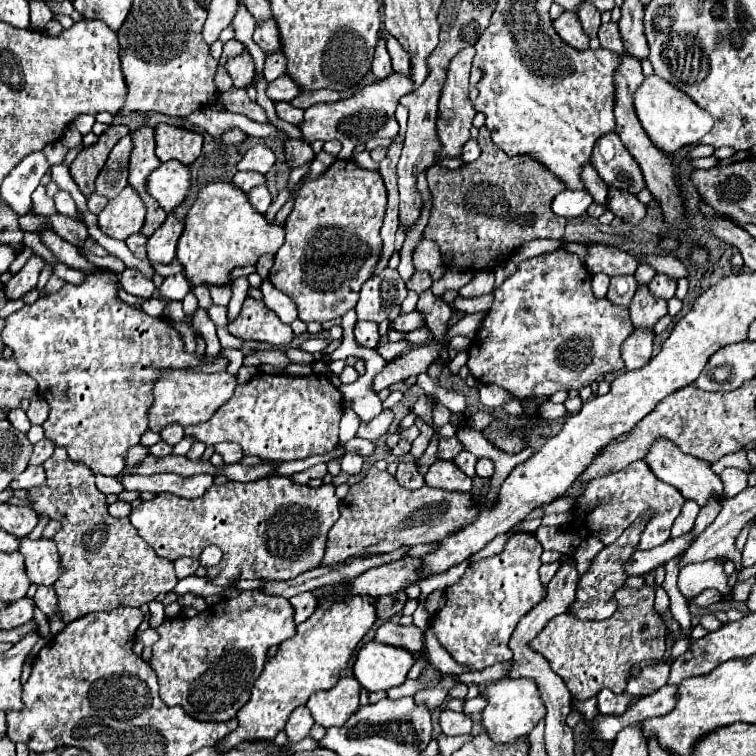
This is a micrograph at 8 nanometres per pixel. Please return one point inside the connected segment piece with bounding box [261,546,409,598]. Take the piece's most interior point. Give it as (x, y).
(322, 575)

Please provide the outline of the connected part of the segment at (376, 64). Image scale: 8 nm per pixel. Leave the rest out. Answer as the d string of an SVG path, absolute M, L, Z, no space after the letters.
M379 40L377 48L375 48L375 58L373 58L373 68L371 68L373 76L377 80L383 80L383 78L389 78L393 74L393 68L391 68L391 58L387 54L387 46L385 46L385 40Z

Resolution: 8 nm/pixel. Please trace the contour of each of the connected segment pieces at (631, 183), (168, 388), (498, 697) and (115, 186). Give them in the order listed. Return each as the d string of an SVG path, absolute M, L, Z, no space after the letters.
M615 132L603 136L597 142L591 164L609 188L625 190L635 196L645 188L643 172L637 160L627 152Z
M163 370L159 382L153 388L155 400L149 410L149 430L161 432L167 424L173 424L173 422L179 422L181 426L207 422L215 414L215 410L219 410L219 406L223 406L233 396L235 386L237 386L235 376L227 372L203 374L195 370L179 370L179 372Z
M503 678L495 684L491 684L483 696L487 698L487 706L481 712L483 726L489 734L489 738L497 744L509 744L521 736L527 736L539 720L545 718L545 704L539 696L539 690L531 678Z
M123 136L115 148L109 154L109 162L105 162L99 178L97 178L97 194L115 198L125 186L129 176L129 154L131 154L133 142L131 136Z

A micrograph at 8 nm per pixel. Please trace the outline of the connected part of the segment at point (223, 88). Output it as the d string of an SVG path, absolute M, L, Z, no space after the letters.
M217 66L217 70L215 70L215 86L217 86L217 92L227 92L233 86L233 82L227 76L227 70L223 66Z

